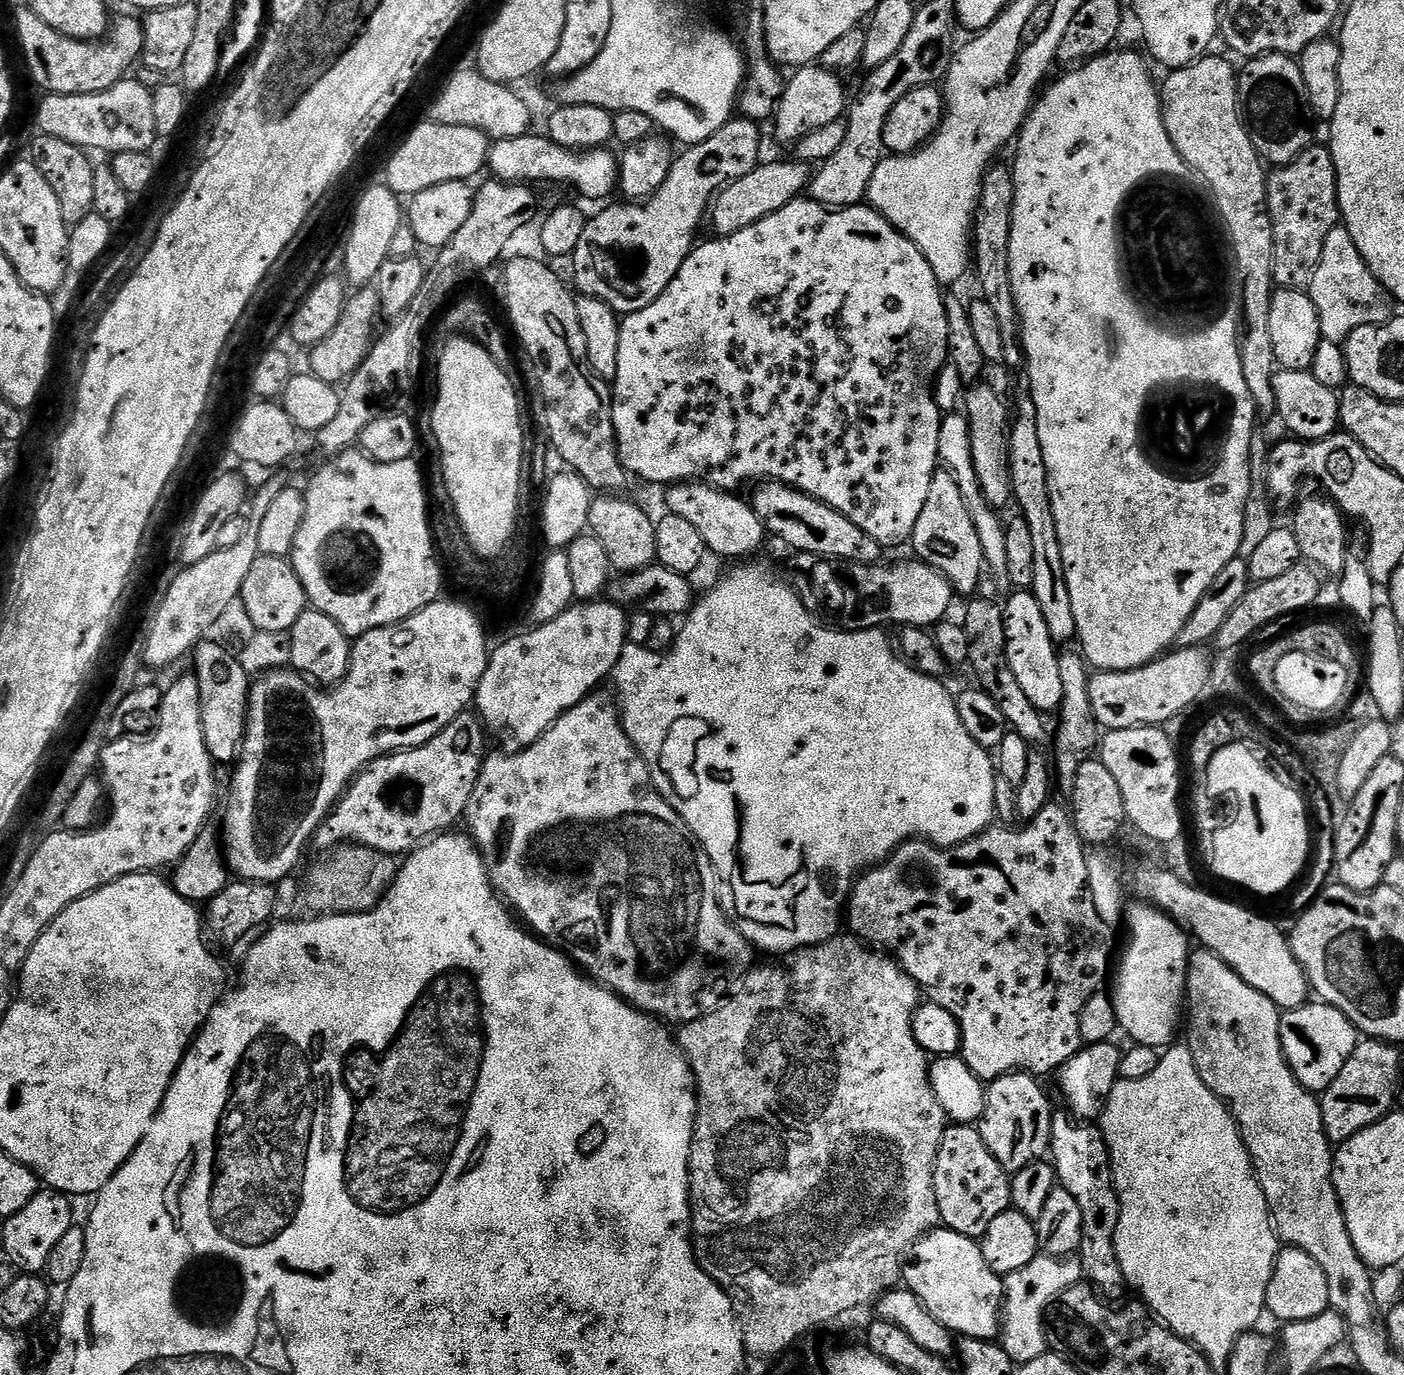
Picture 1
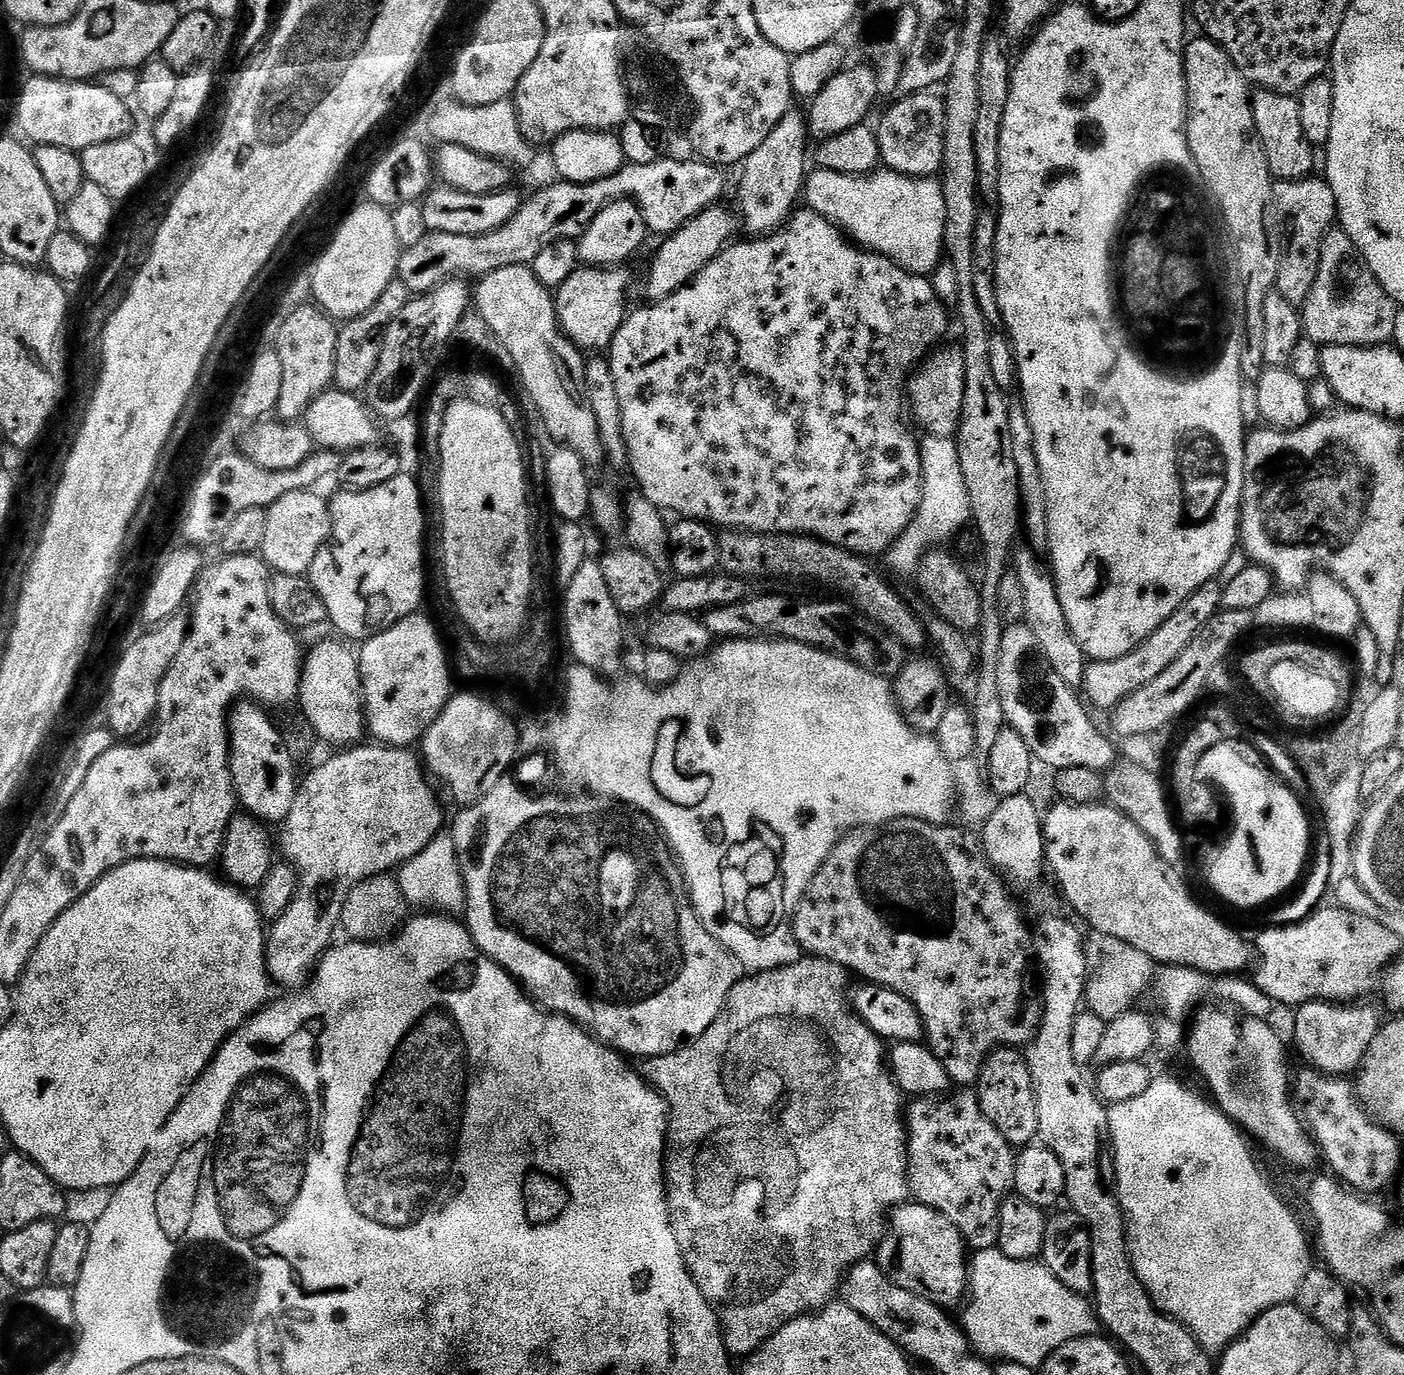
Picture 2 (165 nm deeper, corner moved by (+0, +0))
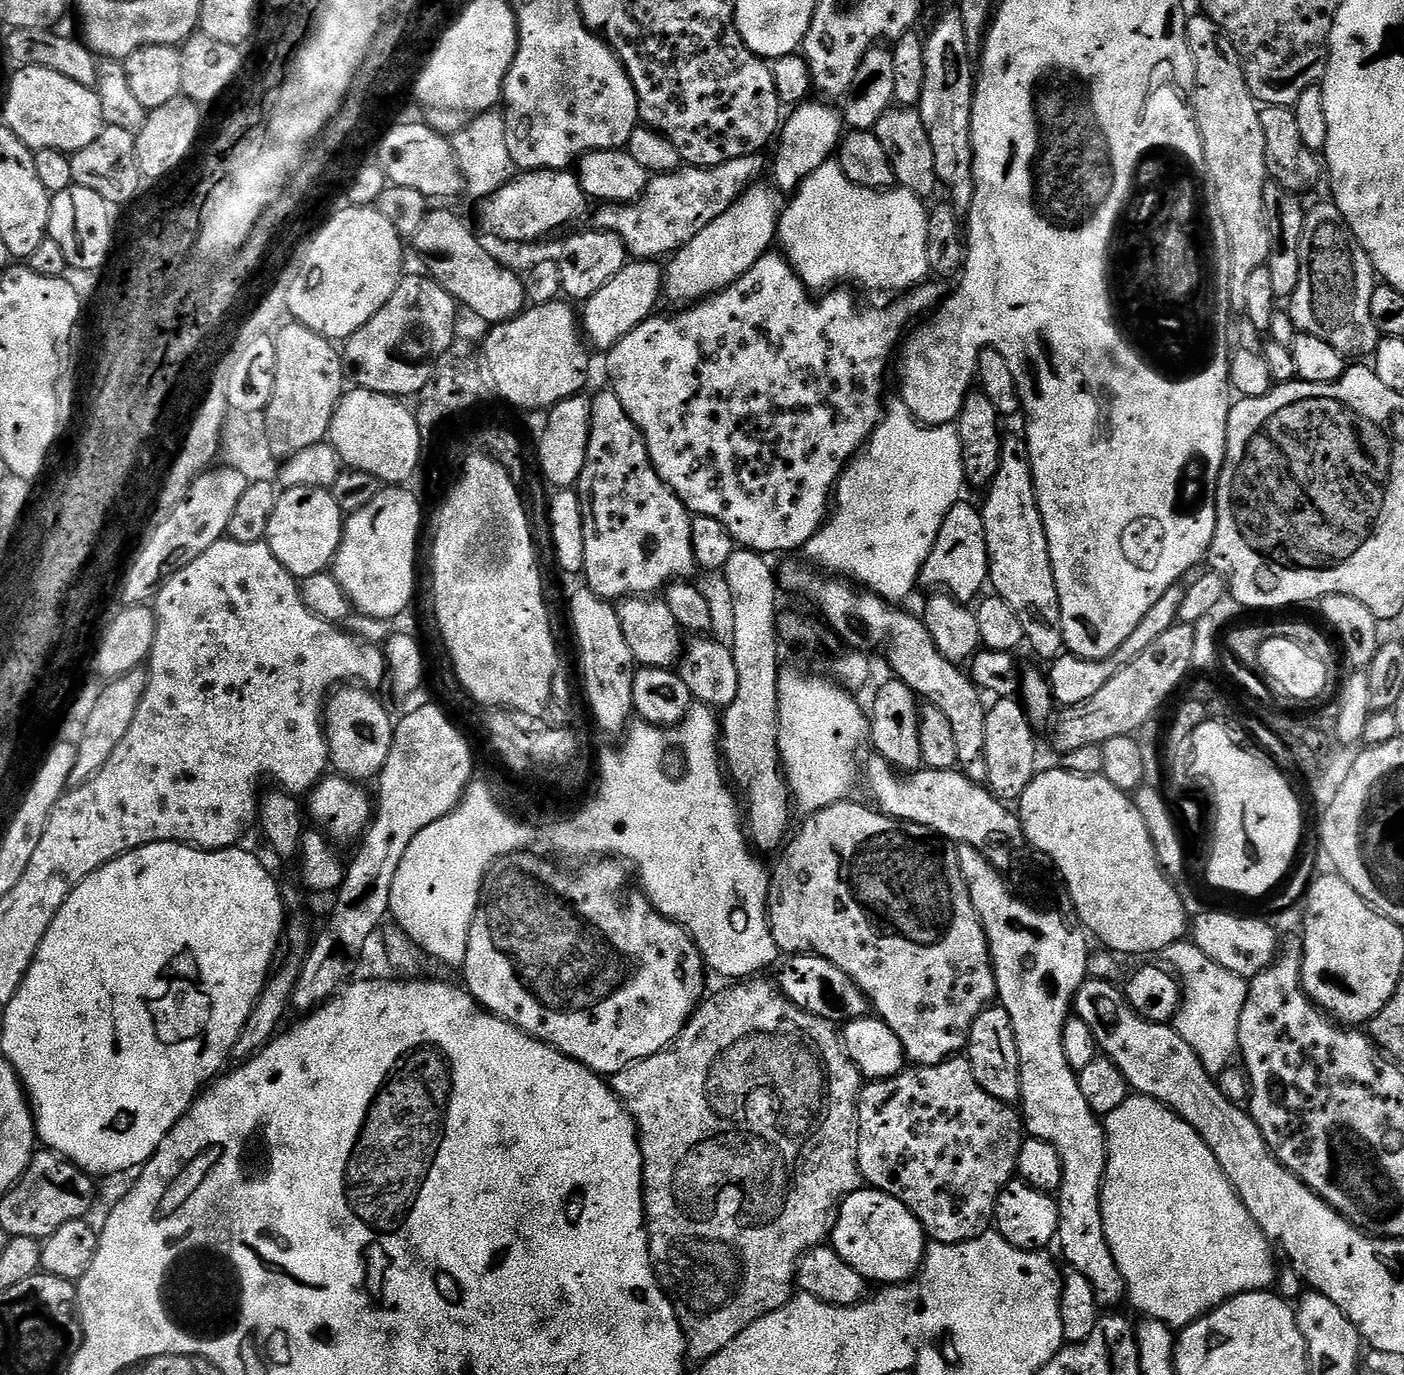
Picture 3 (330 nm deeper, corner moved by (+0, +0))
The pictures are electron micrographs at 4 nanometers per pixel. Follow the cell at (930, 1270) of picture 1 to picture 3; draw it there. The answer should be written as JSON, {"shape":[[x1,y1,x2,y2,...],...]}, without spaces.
{"shape":[[861,1186,856,1189,856,1191,851,1192,849,1196,845,1198,843,1202,840,1203,838,1211,834,1216,834,1223,832,1225,832,1230,830,1233,830,1246,834,1251,842,1257,844,1261,850,1266,854,1266,854,1270,858,1270,858,1274,862,1274,865,1280,869,1282,875,1282,877,1280,877,1285,880,1286,891,1286,893,1284,905,1283,917,1275,920,1271,921,1264,924,1263,924,1257,926,1255,926,1233,924,1227,920,1225,920,1220,915,1216,910,1209,908,1209,905,1204,898,1198,894,1198,890,1194,885,1192,880,1192,878,1189,871,1186]]}

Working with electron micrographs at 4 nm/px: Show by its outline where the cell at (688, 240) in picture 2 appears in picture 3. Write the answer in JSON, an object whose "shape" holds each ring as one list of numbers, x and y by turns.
{"shape":[[632,260,625,263,624,268,618,270,618,274,614,274,614,278,610,278,602,290,598,290,598,294,583,301,582,332,593,349,612,348,622,338,626,338,630,330,637,328,657,311,656,303,662,300,664,274,665,269,655,260]]}

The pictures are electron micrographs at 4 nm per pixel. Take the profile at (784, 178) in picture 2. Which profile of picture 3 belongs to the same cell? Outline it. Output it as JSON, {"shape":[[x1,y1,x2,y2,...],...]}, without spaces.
{"shape":[[764,183,750,185,729,206,726,214,718,214,702,234,694,234,688,245,667,261,662,289,666,300,679,306,691,306,707,300,745,276,750,266,754,266,754,262,758,262,758,258,766,255,777,243,780,214,786,200,779,188]]}

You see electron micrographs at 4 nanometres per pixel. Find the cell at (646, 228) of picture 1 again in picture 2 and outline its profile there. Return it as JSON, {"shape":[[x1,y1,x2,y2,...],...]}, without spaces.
{"shape":[[578,266,570,274,570,278,566,278,566,282,562,282,559,288,555,289,556,316,560,320,560,328,575,342,577,348,581,350,611,349,613,338,624,324,626,315,624,303,628,300,628,287,632,284,631,278,623,272,624,270,620,266]]}

